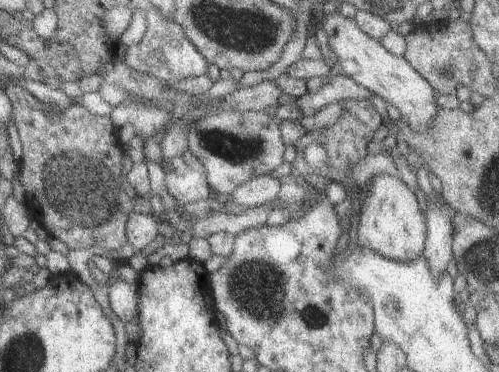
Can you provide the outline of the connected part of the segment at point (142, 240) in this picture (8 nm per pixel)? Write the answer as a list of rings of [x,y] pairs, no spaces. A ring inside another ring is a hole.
[[[129,213],[125,223],[125,237],[127,243],[137,251],[147,251],[153,247],[153,239],[157,233],[163,233],[163,223],[153,215],[141,215],[141,213]]]

